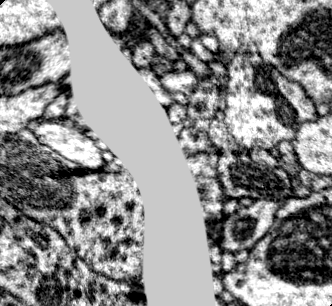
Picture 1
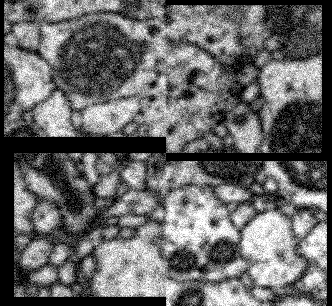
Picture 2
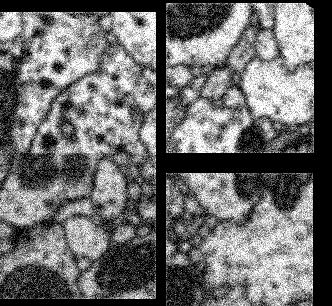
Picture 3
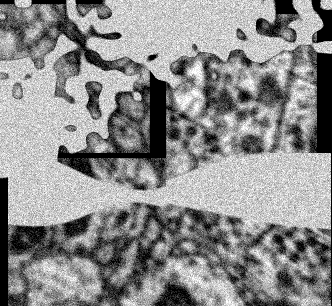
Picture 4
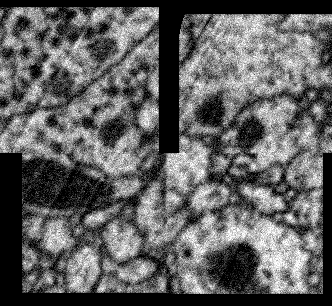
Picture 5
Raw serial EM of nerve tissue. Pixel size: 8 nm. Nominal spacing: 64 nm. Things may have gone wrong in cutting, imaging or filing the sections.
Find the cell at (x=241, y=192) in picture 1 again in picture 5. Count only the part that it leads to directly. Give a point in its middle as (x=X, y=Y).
(x=309, y=171)

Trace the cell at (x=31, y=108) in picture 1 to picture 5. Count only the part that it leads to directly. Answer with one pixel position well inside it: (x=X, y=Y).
(x=122, y=242)

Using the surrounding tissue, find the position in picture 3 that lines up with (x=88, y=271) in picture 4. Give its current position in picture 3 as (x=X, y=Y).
(x=253, y=89)

